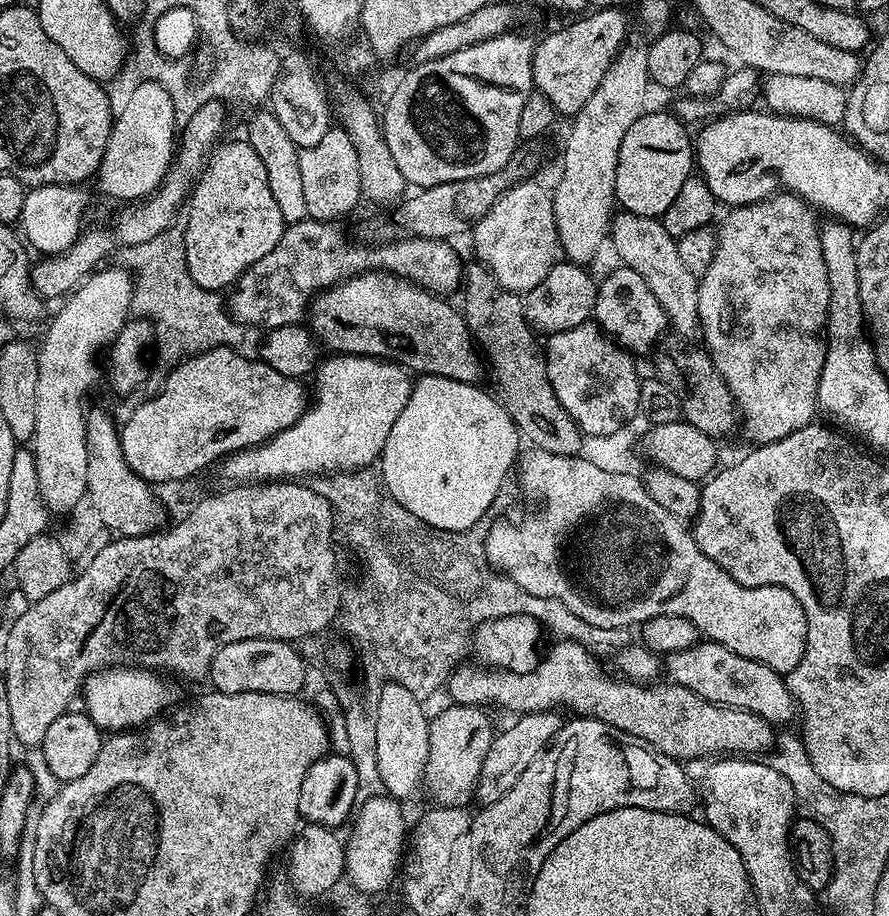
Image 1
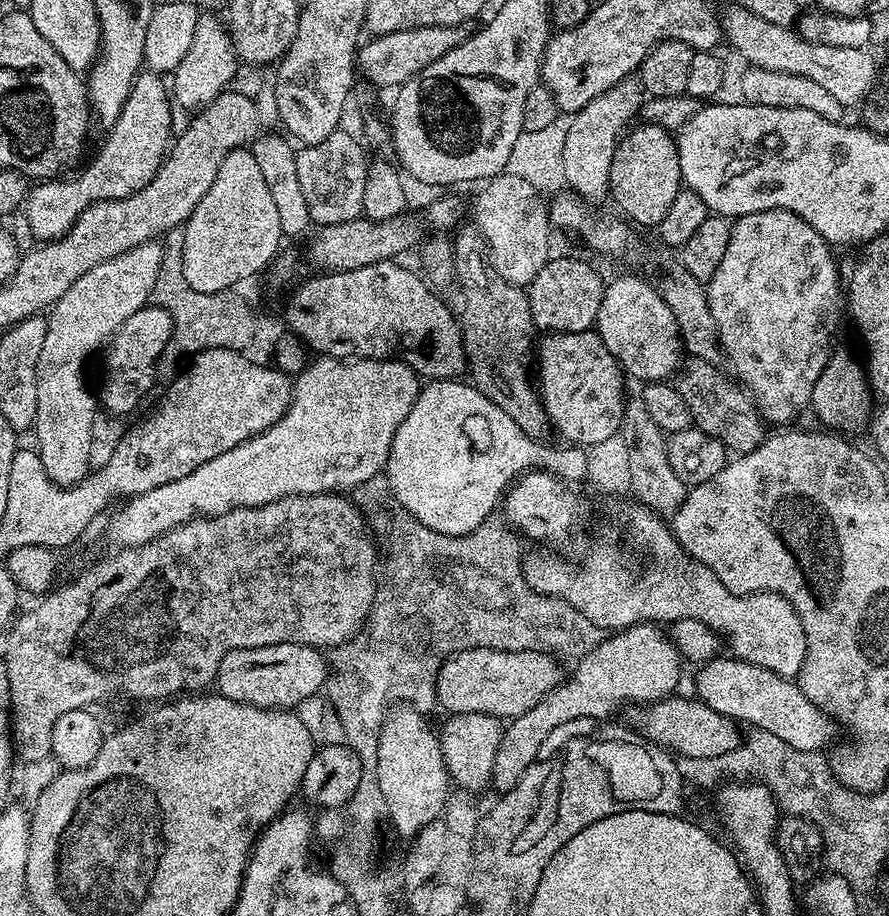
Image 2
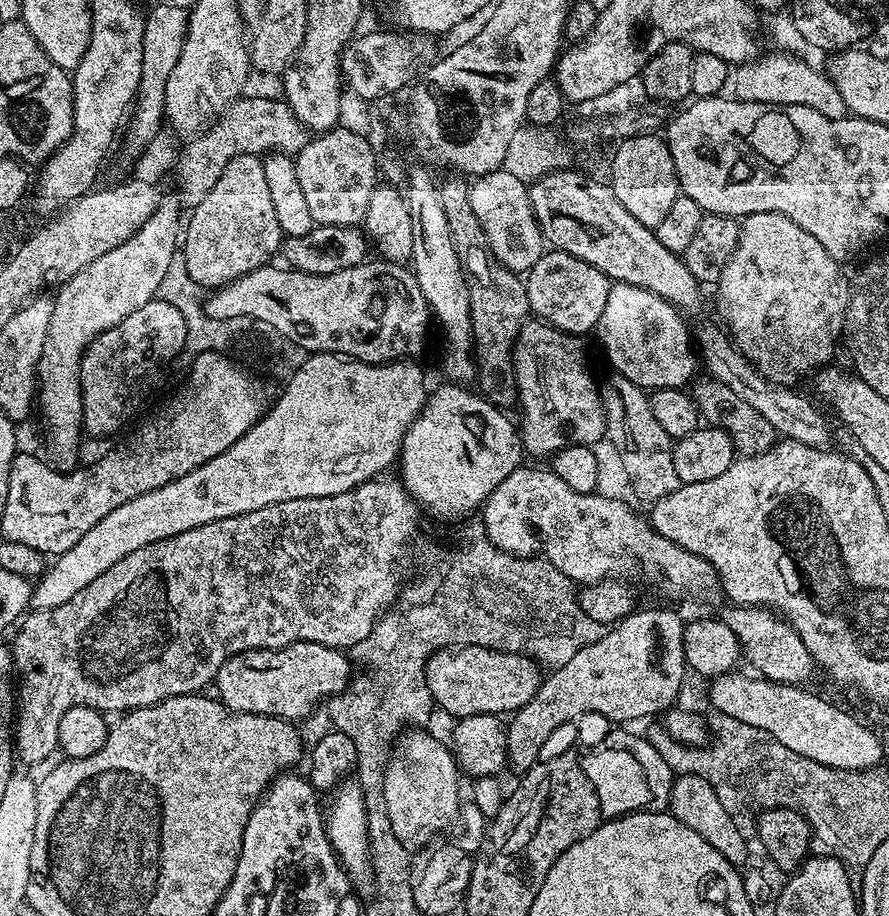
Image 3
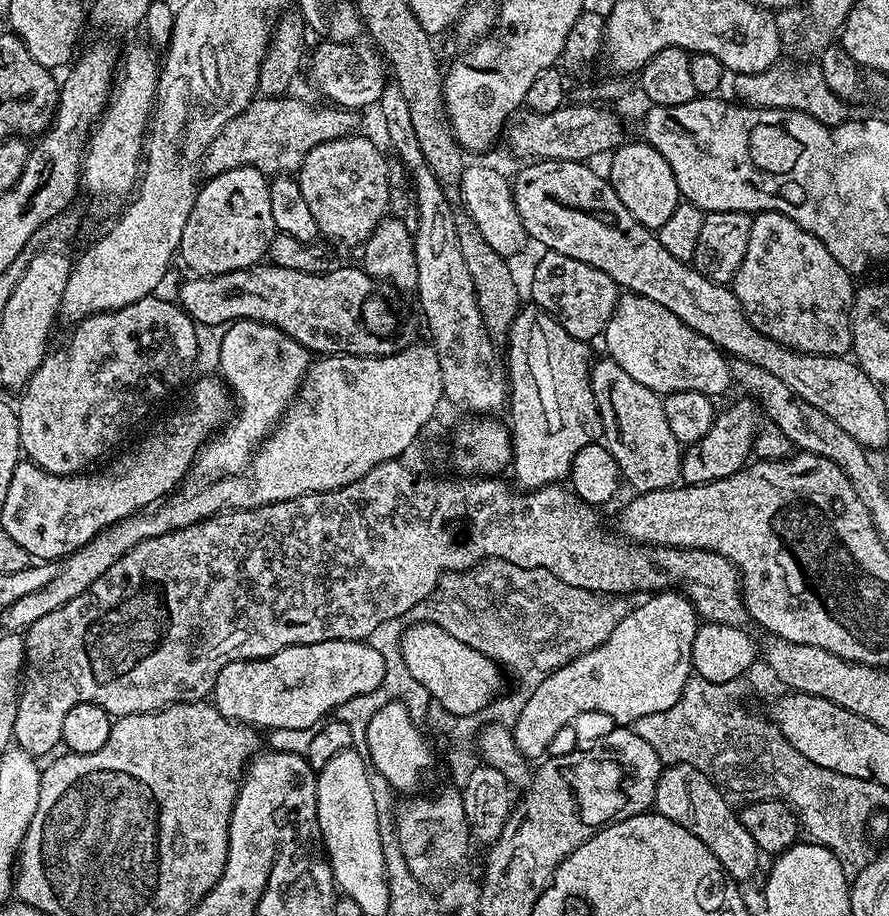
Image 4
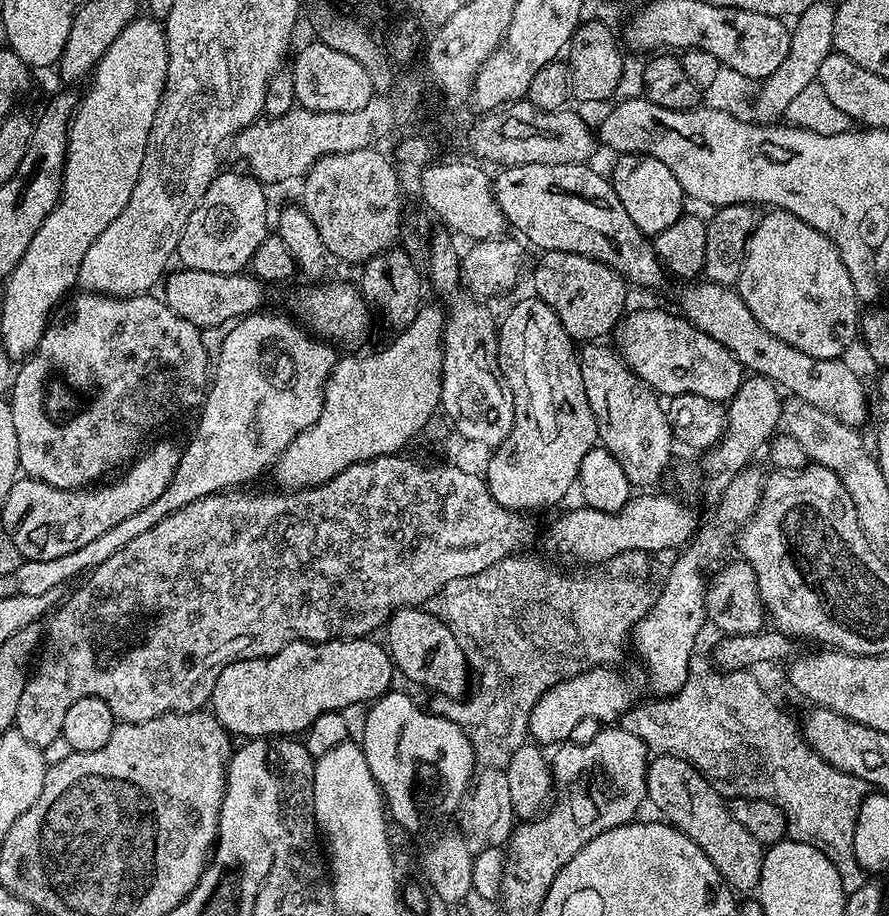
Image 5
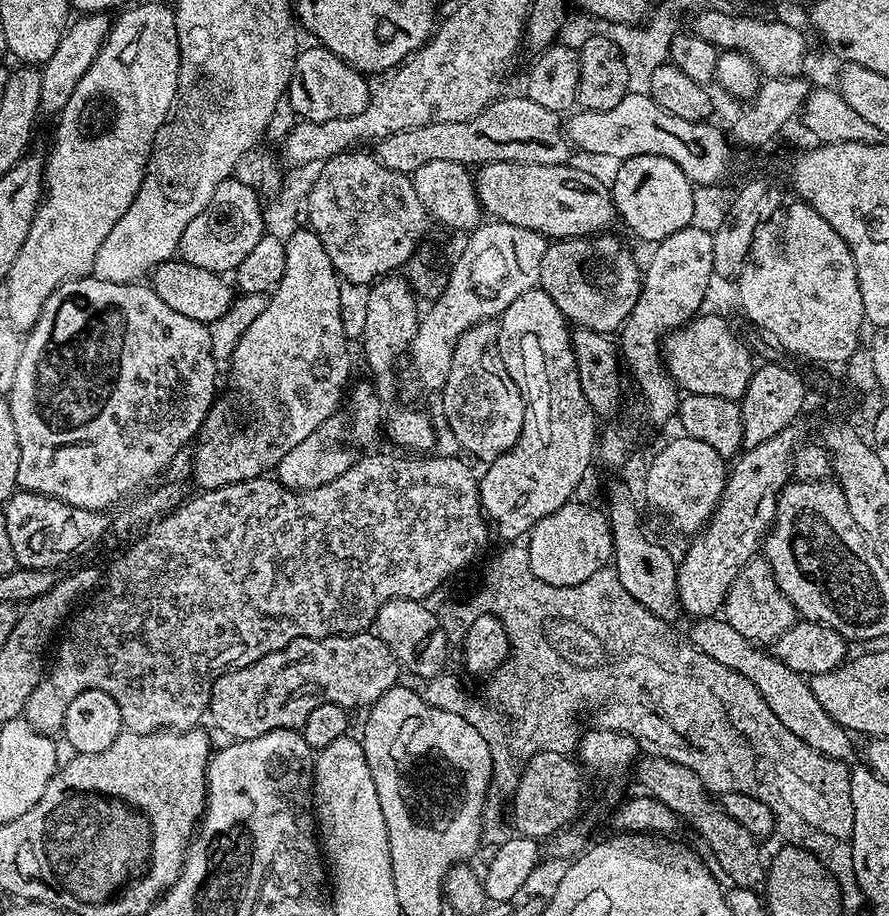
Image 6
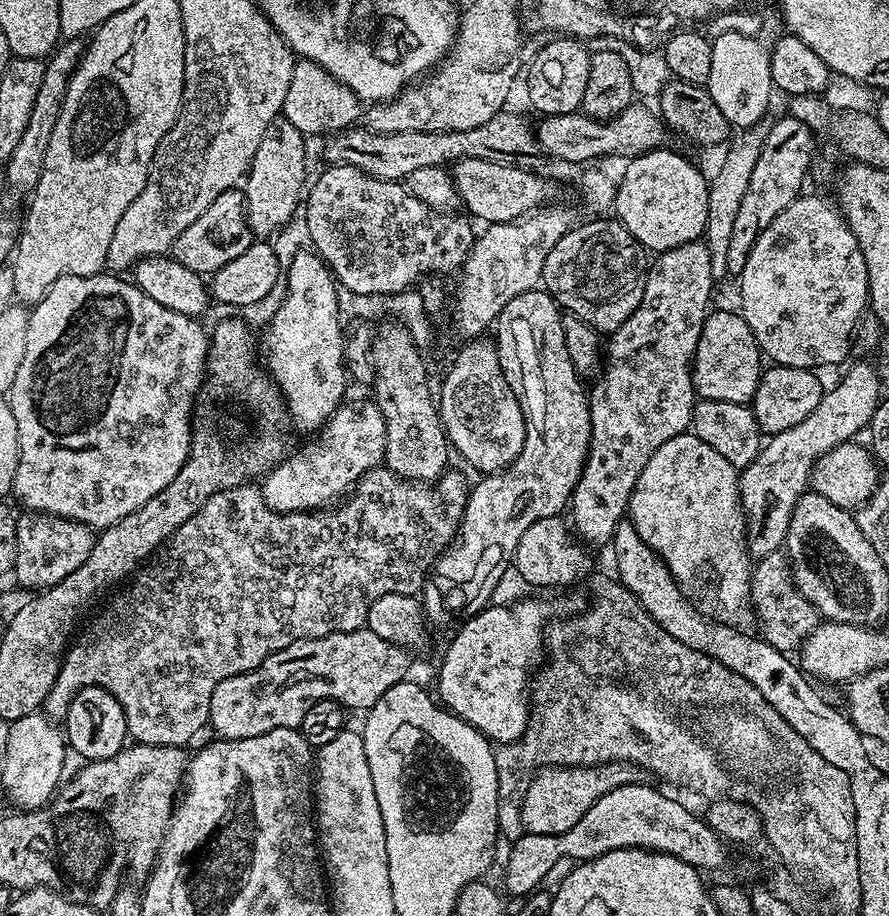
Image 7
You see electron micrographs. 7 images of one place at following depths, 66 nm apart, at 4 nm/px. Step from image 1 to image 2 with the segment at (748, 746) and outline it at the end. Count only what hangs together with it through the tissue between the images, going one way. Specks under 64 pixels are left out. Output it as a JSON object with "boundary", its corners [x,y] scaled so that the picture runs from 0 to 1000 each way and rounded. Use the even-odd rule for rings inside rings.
{"boundary":[[[525,707],[501,721],[490,741],[490,766],[507,781],[547,779],[579,784],[601,775],[615,755],[632,745],[631,722],[620,712],[566,712],[559,707]],[[765,759],[750,760],[747,764],[739,764],[728,772],[712,772],[711,790],[720,798],[717,800],[723,801],[732,811],[755,819],[762,826],[775,825],[781,829],[805,828],[832,813],[835,795],[829,787],[808,779],[808,775],[799,775],[799,771],[794,771],[785,762],[773,764]]]}

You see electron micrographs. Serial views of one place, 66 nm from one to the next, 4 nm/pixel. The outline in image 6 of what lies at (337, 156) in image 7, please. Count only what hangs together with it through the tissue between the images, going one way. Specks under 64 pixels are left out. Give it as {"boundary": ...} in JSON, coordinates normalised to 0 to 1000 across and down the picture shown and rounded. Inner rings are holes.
{"boundary":[[[593,103],[569,105],[555,109],[524,133],[497,133],[439,146],[422,158],[421,169],[439,187],[456,190],[479,181],[479,177],[515,177],[523,181],[556,177],[639,179],[646,166],[631,123],[605,116]]]}

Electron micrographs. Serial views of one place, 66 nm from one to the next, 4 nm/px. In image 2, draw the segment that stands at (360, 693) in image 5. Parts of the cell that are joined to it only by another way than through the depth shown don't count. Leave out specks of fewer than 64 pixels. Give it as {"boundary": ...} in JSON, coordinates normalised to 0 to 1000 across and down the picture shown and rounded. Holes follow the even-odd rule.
{"boundary":[[[309,703],[289,707],[259,710],[245,727],[241,743],[246,759],[269,769],[280,769],[291,773],[332,774],[332,769],[346,764],[355,754],[366,750],[371,738],[371,726],[366,713],[346,703]]]}

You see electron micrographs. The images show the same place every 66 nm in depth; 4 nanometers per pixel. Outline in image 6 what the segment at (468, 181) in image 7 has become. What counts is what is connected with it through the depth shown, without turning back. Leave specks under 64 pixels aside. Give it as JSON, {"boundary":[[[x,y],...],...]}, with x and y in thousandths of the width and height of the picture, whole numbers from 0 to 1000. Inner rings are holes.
{"boundary":[[[556,177],[541,179],[534,184],[533,200],[535,214],[540,217],[540,226],[550,237],[564,245],[587,247],[592,251],[601,251],[618,263],[650,262],[665,260],[683,254],[688,243],[694,243],[693,226],[688,224],[688,211],[685,202],[679,201],[670,192],[656,188],[652,183],[643,183],[639,179],[575,179],[574,177]]]}

